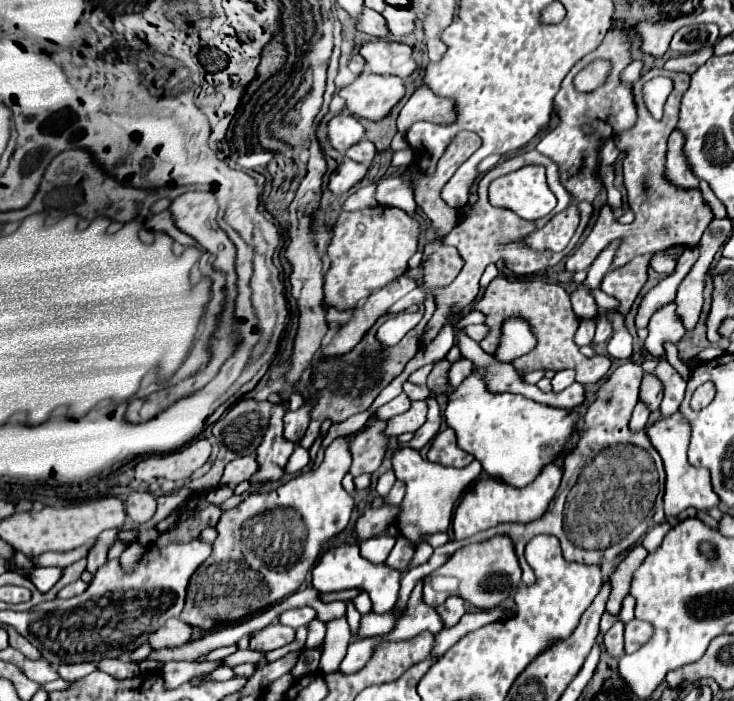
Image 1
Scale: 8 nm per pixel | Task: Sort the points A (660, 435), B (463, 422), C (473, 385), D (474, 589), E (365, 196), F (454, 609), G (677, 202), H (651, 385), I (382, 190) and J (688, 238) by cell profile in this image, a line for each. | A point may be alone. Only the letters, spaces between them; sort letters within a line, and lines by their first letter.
A
B C
D
E
F
G J
H
I

